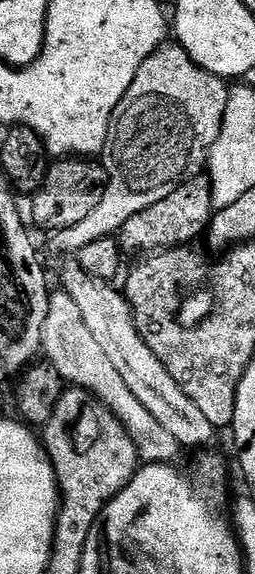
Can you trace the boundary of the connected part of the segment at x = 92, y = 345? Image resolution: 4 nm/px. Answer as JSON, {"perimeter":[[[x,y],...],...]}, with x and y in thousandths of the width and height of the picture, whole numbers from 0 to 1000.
{"perimeter":[[[263,507],[208,509],[188,521],[188,547],[169,570],[173,605],[169,620],[184,634],[220,641],[271,672],[353,681],[396,699],[455,728],[486,739],[518,770],[533,774],[533,784],[549,787],[553,805],[584,810],[667,810],[702,805],[714,779],[573,709],[557,709],[525,681],[494,674],[478,653],[463,653],[459,641],[404,605],[369,592],[353,570],[337,570],[337,556],[322,556],[322,542],[306,528]]]}

